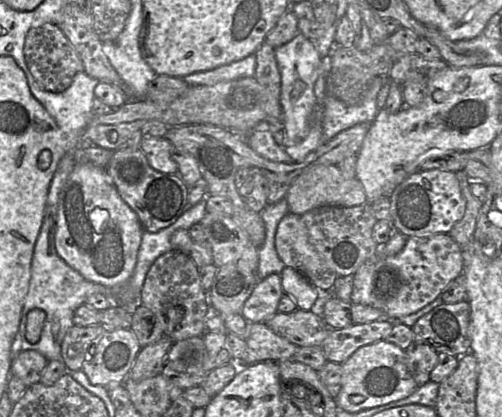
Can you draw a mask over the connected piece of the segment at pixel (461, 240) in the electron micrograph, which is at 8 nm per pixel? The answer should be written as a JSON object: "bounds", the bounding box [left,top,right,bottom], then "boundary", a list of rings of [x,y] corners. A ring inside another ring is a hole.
{"bounds":[448,171,483,248],"boundary":[[[457,171],[456,174],[466,201],[466,210],[463,218],[453,226],[448,234],[463,248],[474,240],[477,220],[483,203],[472,194],[470,188],[471,180],[465,172]]]}

